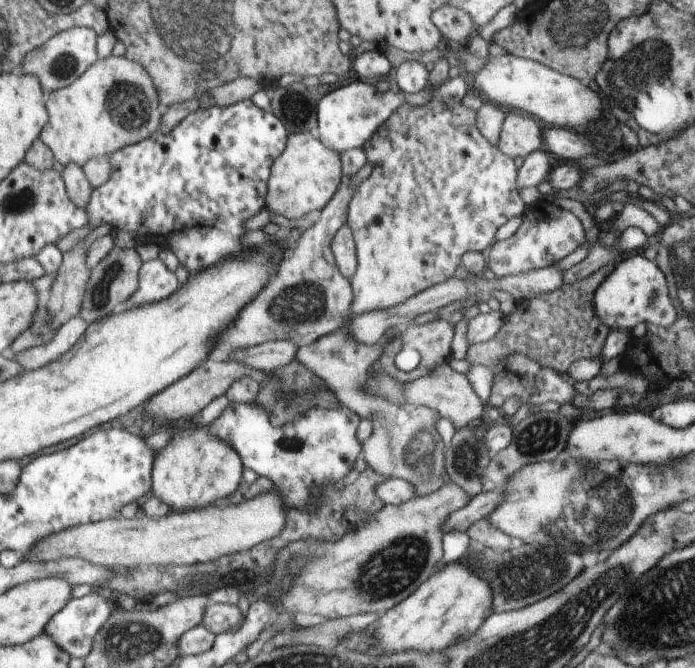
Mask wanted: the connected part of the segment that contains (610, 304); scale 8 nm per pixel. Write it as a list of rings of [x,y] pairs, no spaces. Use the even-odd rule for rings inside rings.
[[[636,254],[621,258],[616,270],[610,274],[596,290],[593,298],[594,312],[608,329],[622,328],[632,332],[634,326],[644,322],[658,327],[672,326],[676,322],[676,308],[668,294],[667,276],[658,264]]]

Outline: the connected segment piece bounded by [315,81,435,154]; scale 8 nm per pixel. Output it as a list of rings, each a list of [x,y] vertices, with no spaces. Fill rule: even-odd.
[[[352,82],[347,86],[342,86],[322,98],[316,106],[317,129],[315,135],[318,135],[320,142],[328,150],[336,151],[336,154],[348,150],[348,148],[361,148],[370,141],[370,136],[382,128],[404,104],[412,106],[424,106],[432,100],[435,90],[425,89],[418,93],[407,93],[400,91],[398,94],[389,90],[380,92],[368,82]]]

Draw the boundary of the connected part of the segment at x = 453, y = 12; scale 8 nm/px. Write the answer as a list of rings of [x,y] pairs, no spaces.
[[[442,6],[431,15],[432,23],[442,32],[444,42],[468,41],[476,26],[466,11],[452,7]]]

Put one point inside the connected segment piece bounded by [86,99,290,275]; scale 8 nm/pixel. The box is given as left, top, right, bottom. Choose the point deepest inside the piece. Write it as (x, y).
(224, 154)

